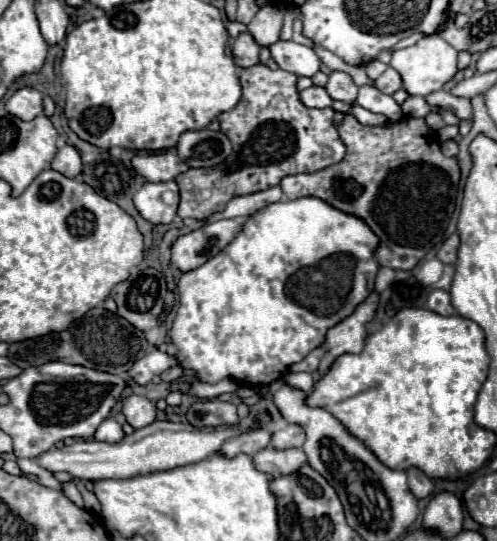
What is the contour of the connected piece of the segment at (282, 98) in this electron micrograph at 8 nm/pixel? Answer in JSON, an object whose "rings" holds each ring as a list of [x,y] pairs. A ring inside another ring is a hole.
{"rings":[[[257,64],[251,68],[241,70],[241,86],[243,96],[239,104],[217,116],[221,124],[221,132],[233,142],[233,154],[225,158],[225,162],[209,168],[191,168],[175,178],[179,192],[181,192],[181,204],[179,204],[179,216],[181,218],[209,218],[215,212],[221,212],[227,202],[235,196],[253,194],[259,190],[267,190],[271,186],[277,186],[285,176],[289,174],[301,174],[301,172],[317,172],[331,164],[337,164],[345,156],[345,144],[341,142],[337,128],[333,124],[335,110],[333,108],[307,108],[299,100],[297,90],[297,76],[289,74],[285,70],[271,70],[265,64]]]}

